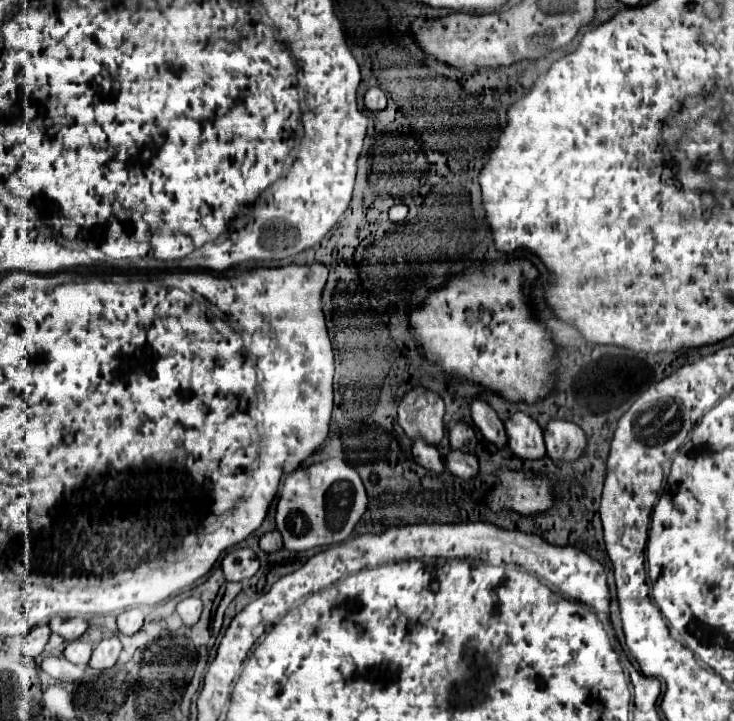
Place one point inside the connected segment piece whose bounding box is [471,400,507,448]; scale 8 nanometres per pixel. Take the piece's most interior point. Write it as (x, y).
(484, 417)

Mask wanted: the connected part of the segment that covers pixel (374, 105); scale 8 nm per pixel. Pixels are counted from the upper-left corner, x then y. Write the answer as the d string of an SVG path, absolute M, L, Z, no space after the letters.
M369 88L365 94L365 108L375 112L375 110L383 110L387 106L387 94L381 88Z

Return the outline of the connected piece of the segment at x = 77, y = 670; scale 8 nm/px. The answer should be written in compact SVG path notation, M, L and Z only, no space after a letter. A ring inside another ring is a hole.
M47 656L41 662L41 670L59 682L75 682L83 676L85 668L71 664L63 656Z

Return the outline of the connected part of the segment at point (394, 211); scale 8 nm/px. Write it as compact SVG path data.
M401 202L395 204L391 210L389 210L389 218L391 218L391 222L399 223L403 222L408 214L409 208L408 206Z

